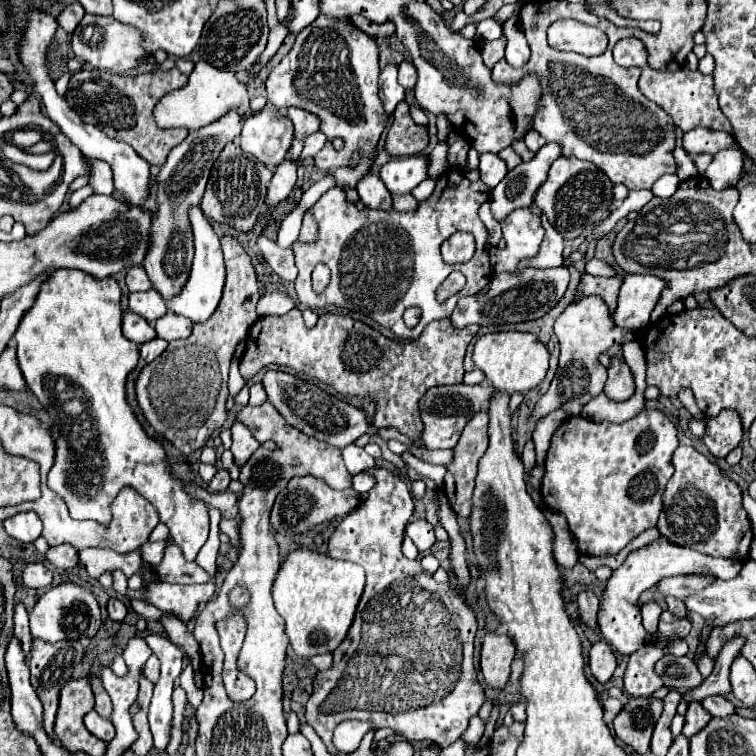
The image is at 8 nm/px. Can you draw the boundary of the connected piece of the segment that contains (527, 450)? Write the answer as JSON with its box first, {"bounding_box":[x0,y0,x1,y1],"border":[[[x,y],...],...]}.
{"bounding_box":[522,439,534,471],"border":[[[530,439],[530,441],[526,441],[526,445],[524,445],[524,451],[522,451],[522,461],[524,461],[524,467],[526,467],[526,471],[530,471],[532,467],[534,467],[534,441]]]}

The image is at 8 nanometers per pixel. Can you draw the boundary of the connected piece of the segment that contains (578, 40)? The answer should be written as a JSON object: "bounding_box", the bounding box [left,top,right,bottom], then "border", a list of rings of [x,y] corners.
{"bounding_box":[548,19,606,55],"border":[[[560,19],[548,29],[552,49],[576,51],[582,55],[600,55],[606,51],[606,33],[574,19]]]}

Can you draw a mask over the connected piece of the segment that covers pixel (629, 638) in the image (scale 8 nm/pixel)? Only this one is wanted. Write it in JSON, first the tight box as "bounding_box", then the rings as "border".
{"bounding_box":[598,537,742,655],"border":[[[658,537],[654,543],[640,547],[636,551],[630,551],[626,561],[612,573],[606,595],[600,603],[600,613],[598,613],[598,627],[604,639],[620,653],[632,655],[634,651],[642,649],[646,641],[650,641],[650,635],[642,627],[640,619],[640,609],[638,609],[638,595],[650,587],[656,585],[658,579],[670,577],[670,575],[686,575],[686,573],[714,573],[718,579],[734,579],[742,569],[740,561],[724,559],[724,557],[708,557],[698,551],[692,551],[688,547],[676,545],[668,541],[666,537]]]}

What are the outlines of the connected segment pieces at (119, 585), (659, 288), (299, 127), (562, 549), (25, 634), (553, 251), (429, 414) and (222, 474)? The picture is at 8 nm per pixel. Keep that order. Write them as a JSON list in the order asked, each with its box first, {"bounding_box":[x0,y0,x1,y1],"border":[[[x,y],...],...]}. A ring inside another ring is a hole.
[{"bounding_box":[112,570,127,596],"border":[[[115,570],[112,572],[113,584],[112,587],[116,592],[119,592],[123,596],[127,596],[127,577],[120,570]]]},{"bounding_box":[614,275,668,329],"border":[[[626,275],[618,293],[618,307],[614,311],[616,325],[624,329],[648,325],[666,285],[668,281],[656,275]]]},{"bounding_box":[288,107,320,159],"border":[[[290,107],[288,117],[294,123],[294,141],[290,147],[290,157],[296,159],[304,147],[304,139],[320,129],[320,119],[314,113],[308,113],[298,107]]]},{"bounding_box":[544,509,580,567],"border":[[[544,509],[554,533],[556,533],[556,543],[554,543],[554,557],[556,562],[562,567],[573,567],[578,563],[580,552],[577,545],[574,545],[574,537],[572,533],[568,531],[568,525],[566,525],[566,519],[560,515],[560,513],[554,513],[550,509]]]},{"bounding_box":[14,601,32,655],"border":[[[20,601],[14,607],[14,635],[22,641],[22,647],[26,649],[26,655],[28,655],[32,637],[30,637],[30,629],[28,629],[28,611]]]},{"bounding_box":[516,215,564,271],"border":[[[540,215],[540,217],[542,217],[542,227],[546,229],[540,253],[534,259],[530,259],[530,261],[522,261],[522,265],[518,265],[516,271],[528,269],[528,267],[546,269],[546,267],[562,265],[562,243],[564,243],[564,237],[548,223],[548,219],[544,215]]]},{"bounding_box":[420,383,494,449],"border":[[[488,383],[482,385],[448,385],[448,387],[434,387],[430,389],[422,401],[420,401],[420,413],[422,413],[422,421],[424,421],[424,433],[422,433],[422,441],[428,449],[448,449],[454,447],[458,443],[460,433],[464,431],[466,423],[470,421],[472,415],[484,411],[488,413],[488,405],[490,399],[494,397],[494,387]]]},{"bounding_box":[208,469,230,491],"border":[[[218,469],[218,473],[214,475],[214,479],[208,483],[208,489],[210,489],[210,491],[226,491],[228,483],[230,483],[228,471],[226,471],[226,469]]]}]

